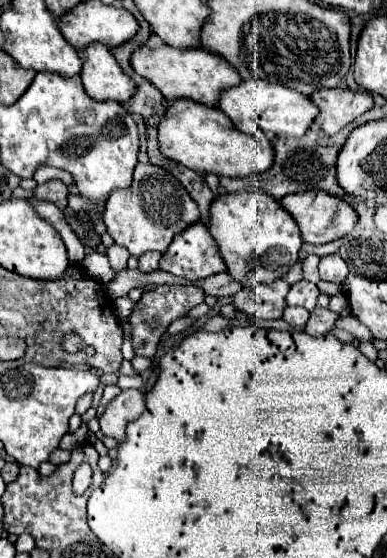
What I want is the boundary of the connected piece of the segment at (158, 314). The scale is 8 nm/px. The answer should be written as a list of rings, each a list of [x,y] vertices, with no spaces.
[[[159,285],[151,291],[145,291],[143,297],[139,299],[139,309],[143,309],[143,321],[141,325],[131,325],[133,327],[133,337],[131,337],[131,343],[133,343],[133,349],[137,355],[145,355],[145,357],[151,357],[155,355],[157,351],[157,343],[161,339],[161,335],[167,331],[167,327],[187,315],[187,311],[199,303],[203,303],[205,299],[205,293],[201,287],[197,285]]]

